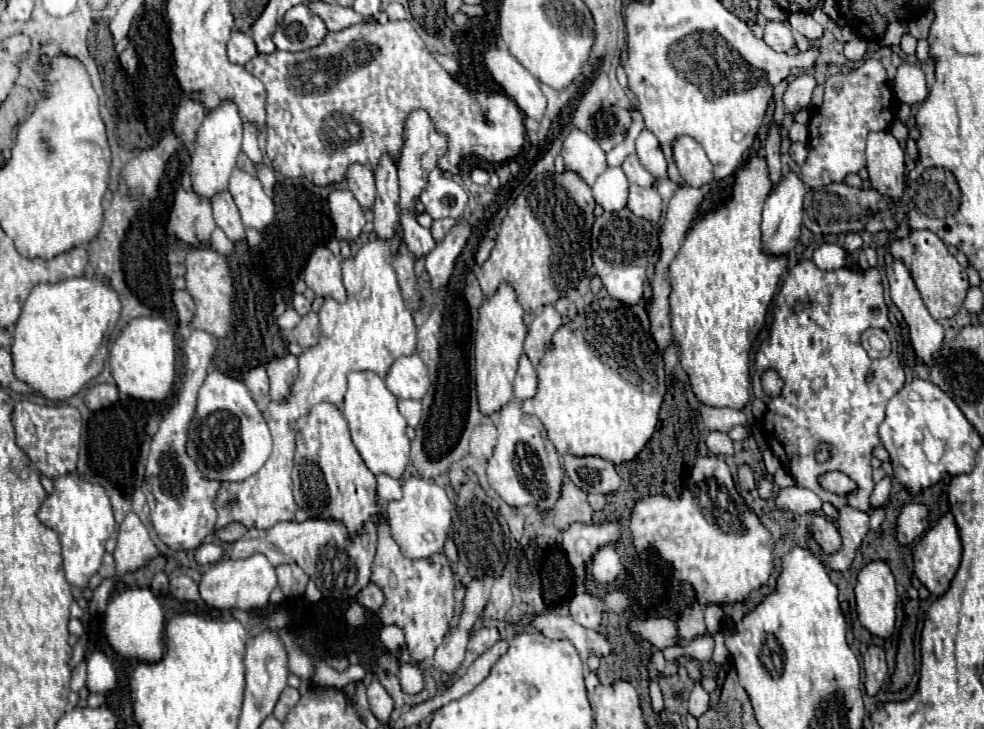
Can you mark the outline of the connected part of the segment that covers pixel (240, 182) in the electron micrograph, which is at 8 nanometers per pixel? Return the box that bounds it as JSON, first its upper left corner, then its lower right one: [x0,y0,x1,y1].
[229,169,275,231]

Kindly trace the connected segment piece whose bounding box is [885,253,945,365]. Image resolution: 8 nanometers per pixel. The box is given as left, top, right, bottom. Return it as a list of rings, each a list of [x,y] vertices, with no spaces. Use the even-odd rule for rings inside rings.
[[[889,253],[885,255],[885,263],[887,263],[887,279],[889,279],[889,287],[891,287],[891,299],[893,299],[893,303],[901,309],[901,313],[903,313],[907,325],[909,325],[911,345],[913,345],[917,357],[919,357],[925,365],[929,365],[929,363],[933,361],[935,353],[937,353],[937,351],[941,349],[941,345],[943,345],[945,331],[943,331],[943,327],[939,325],[939,321],[935,321],[935,319],[929,315],[929,311],[927,311],[927,307],[925,307],[925,303],[923,303],[923,299],[921,299],[921,295],[919,295],[913,279],[911,279],[909,269],[907,269],[901,261],[893,259]]]

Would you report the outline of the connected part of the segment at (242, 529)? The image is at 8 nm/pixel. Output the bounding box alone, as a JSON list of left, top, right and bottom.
[215,523,247,543]

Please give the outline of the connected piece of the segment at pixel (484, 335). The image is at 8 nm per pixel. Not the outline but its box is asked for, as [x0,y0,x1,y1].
[475,283,527,415]

